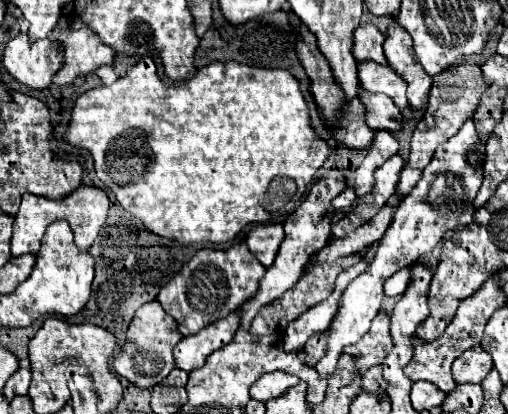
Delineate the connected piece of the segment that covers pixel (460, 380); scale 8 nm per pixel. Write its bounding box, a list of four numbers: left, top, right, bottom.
[452,346,492,384]

